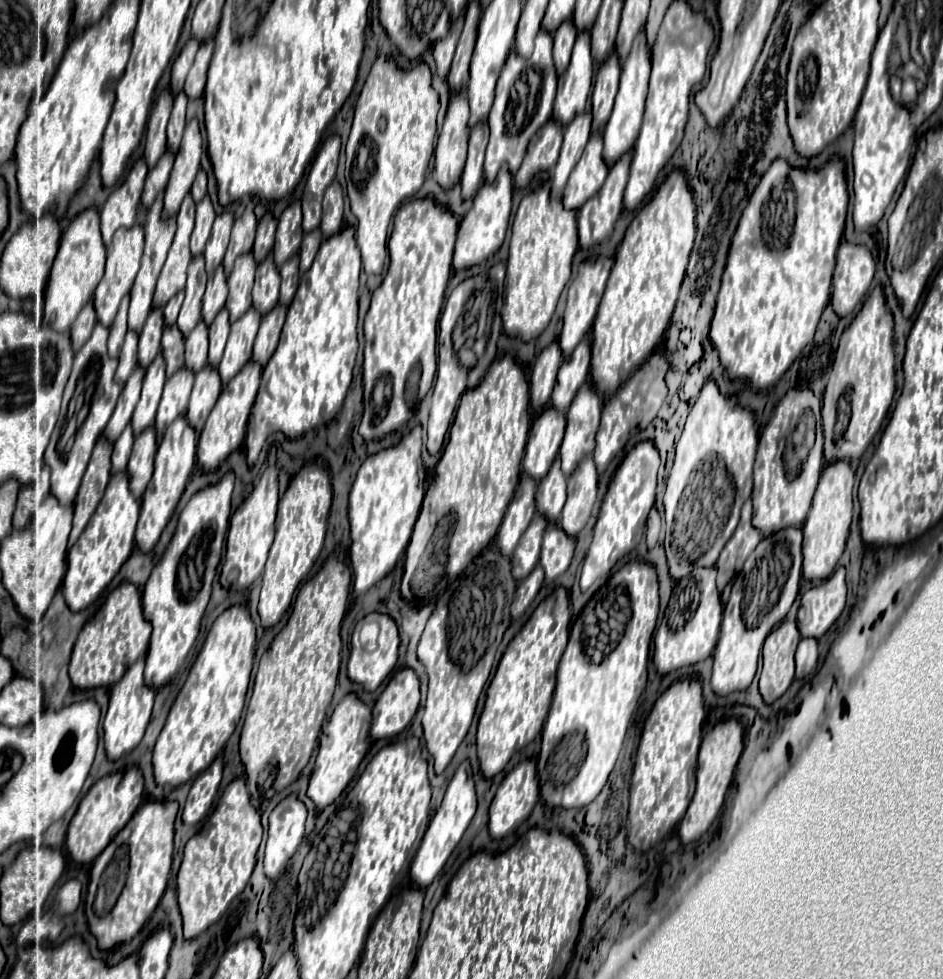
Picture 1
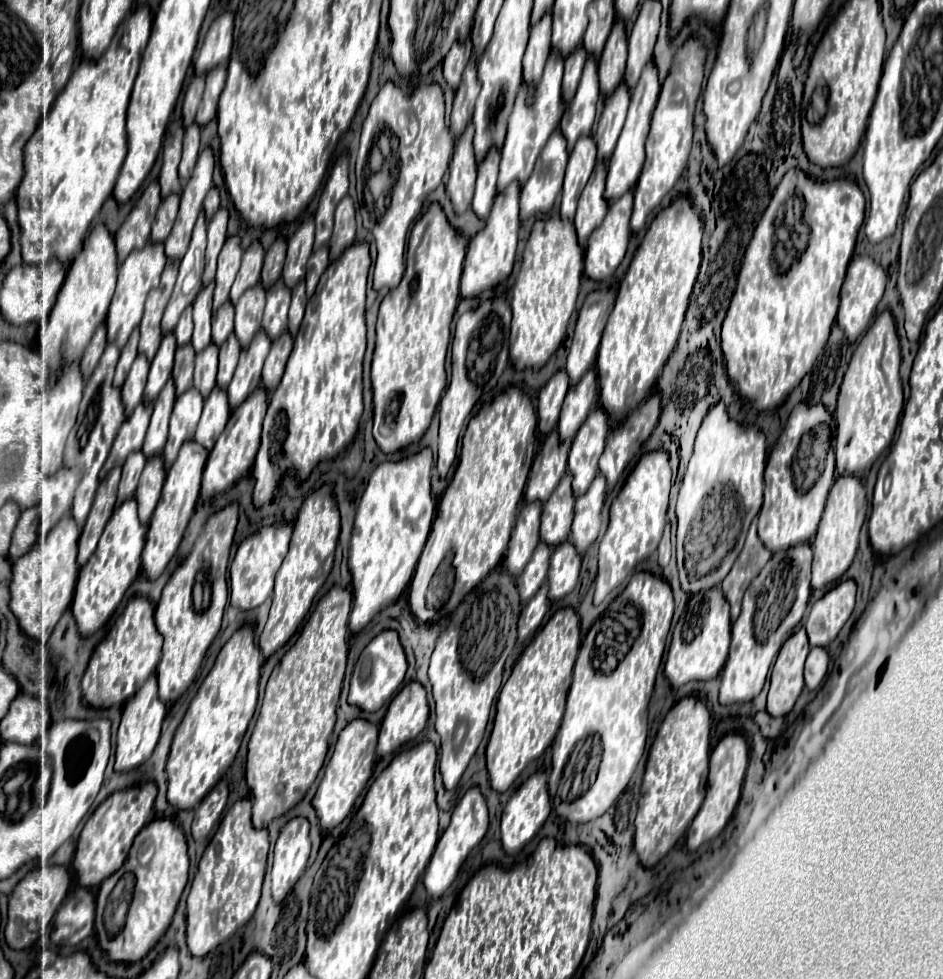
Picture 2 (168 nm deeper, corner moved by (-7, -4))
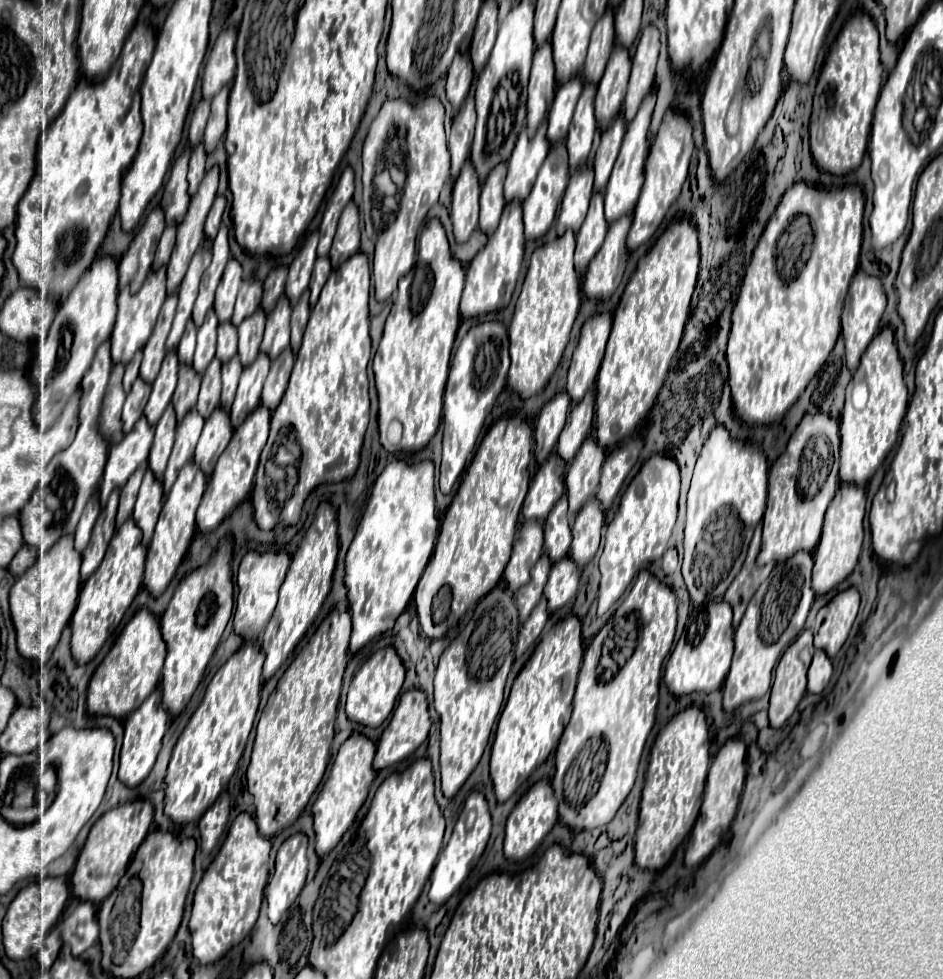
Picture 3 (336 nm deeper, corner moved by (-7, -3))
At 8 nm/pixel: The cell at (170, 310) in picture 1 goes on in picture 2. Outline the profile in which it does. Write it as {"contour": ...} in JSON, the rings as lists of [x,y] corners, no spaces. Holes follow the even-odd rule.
{"contour":[[[188,306],[182,312],[182,316],[180,316],[180,320],[174,328],[174,336],[176,336],[178,344],[188,344],[190,342],[190,338],[192,338],[192,306]]]}

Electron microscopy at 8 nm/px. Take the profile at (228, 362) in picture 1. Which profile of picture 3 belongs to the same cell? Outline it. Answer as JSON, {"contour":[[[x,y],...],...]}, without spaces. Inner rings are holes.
{"contour":[[[264,353],[258,355],[256,363],[244,367],[238,393],[230,411],[230,421],[234,429],[240,427],[240,423],[244,423],[244,419],[260,405],[260,393],[262,393],[262,385],[268,371],[270,371],[270,359]]]}

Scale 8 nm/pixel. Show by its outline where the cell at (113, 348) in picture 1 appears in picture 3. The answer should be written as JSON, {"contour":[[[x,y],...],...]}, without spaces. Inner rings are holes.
{"contour":[[[138,351],[136,355],[134,355],[134,359],[126,365],[126,373],[124,373],[124,391],[128,393],[130,391],[130,387],[132,387],[132,383],[138,379],[138,369],[140,369],[140,361],[142,361],[142,353]]]}

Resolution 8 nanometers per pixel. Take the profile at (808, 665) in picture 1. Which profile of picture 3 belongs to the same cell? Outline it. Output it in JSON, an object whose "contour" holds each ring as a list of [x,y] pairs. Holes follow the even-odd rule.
{"contour":[[[816,649],[812,665],[808,669],[808,693],[814,693],[814,695],[822,693],[830,681],[830,675],[832,675],[832,663],[830,663],[828,655],[824,651]]]}

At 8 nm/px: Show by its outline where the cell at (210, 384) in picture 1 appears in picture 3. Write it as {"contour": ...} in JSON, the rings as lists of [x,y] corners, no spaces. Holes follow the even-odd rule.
{"contour":[[[216,409],[204,425],[204,431],[194,455],[194,463],[204,471],[206,477],[212,475],[212,467],[216,467],[216,459],[224,453],[224,447],[228,447],[232,435],[234,435],[234,429],[230,425],[228,413],[224,413],[222,409]]]}

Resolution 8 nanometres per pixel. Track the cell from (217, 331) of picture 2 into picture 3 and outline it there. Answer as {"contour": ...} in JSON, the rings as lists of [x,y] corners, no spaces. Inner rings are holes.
{"contour":[[[220,323],[218,327],[218,351],[216,357],[222,363],[228,363],[228,359],[232,359],[236,355],[236,343],[238,343],[238,333],[236,327],[232,323]]]}

